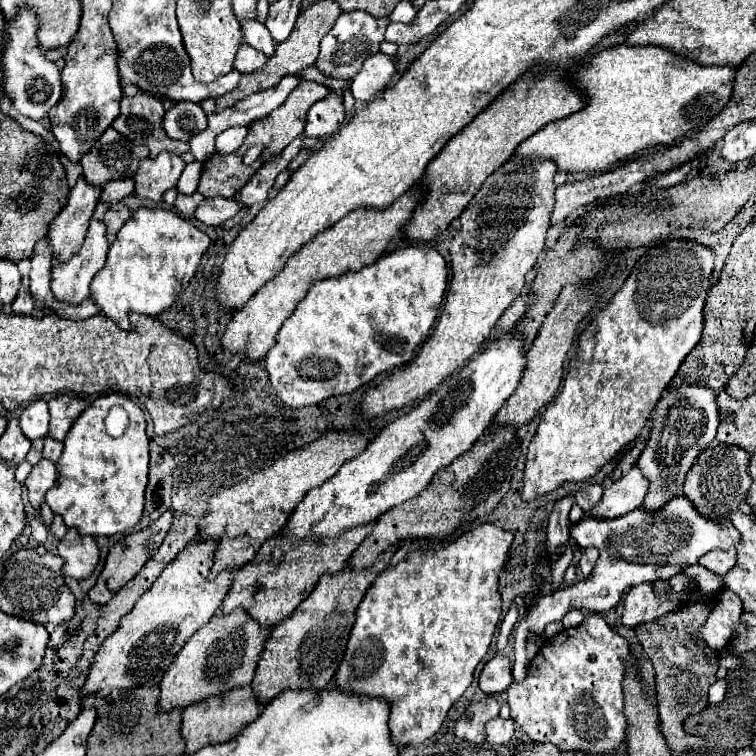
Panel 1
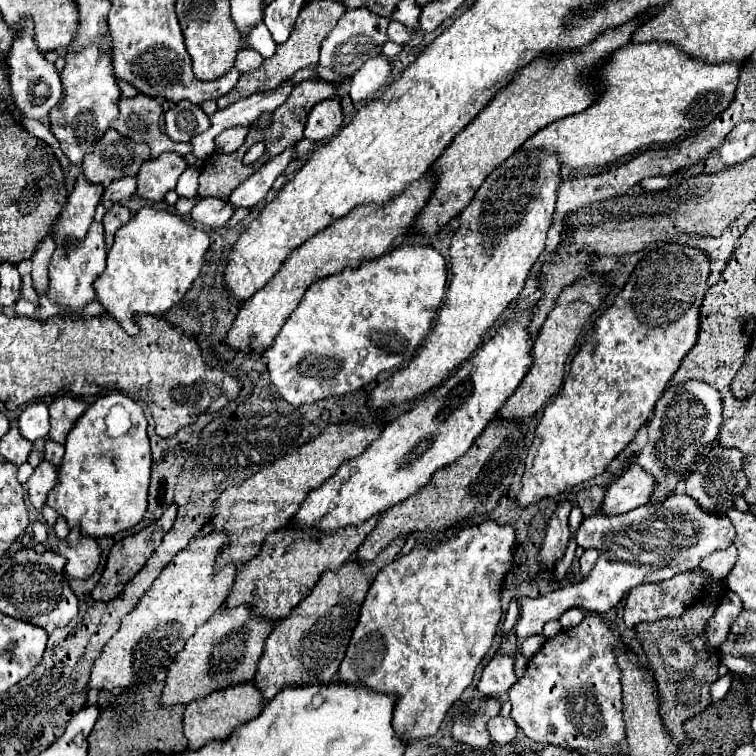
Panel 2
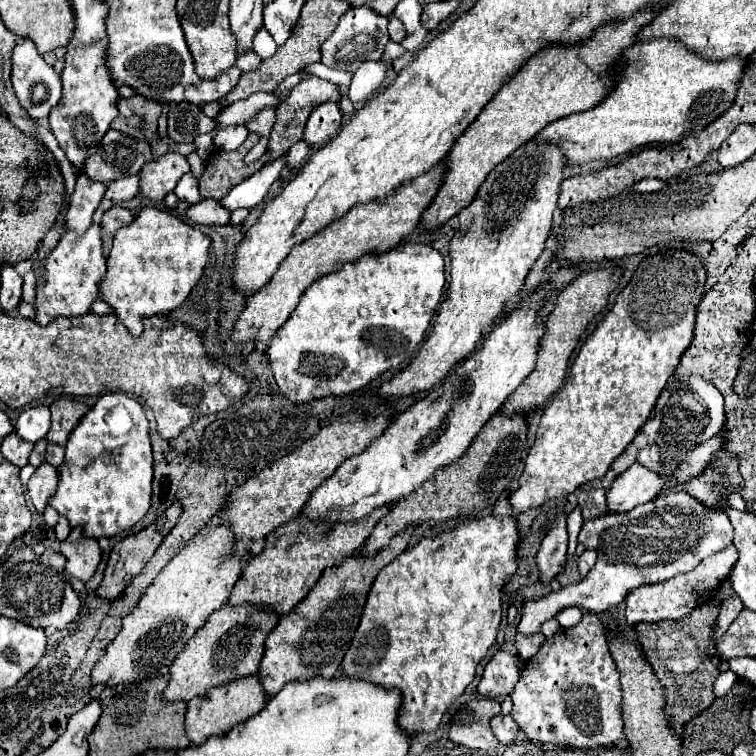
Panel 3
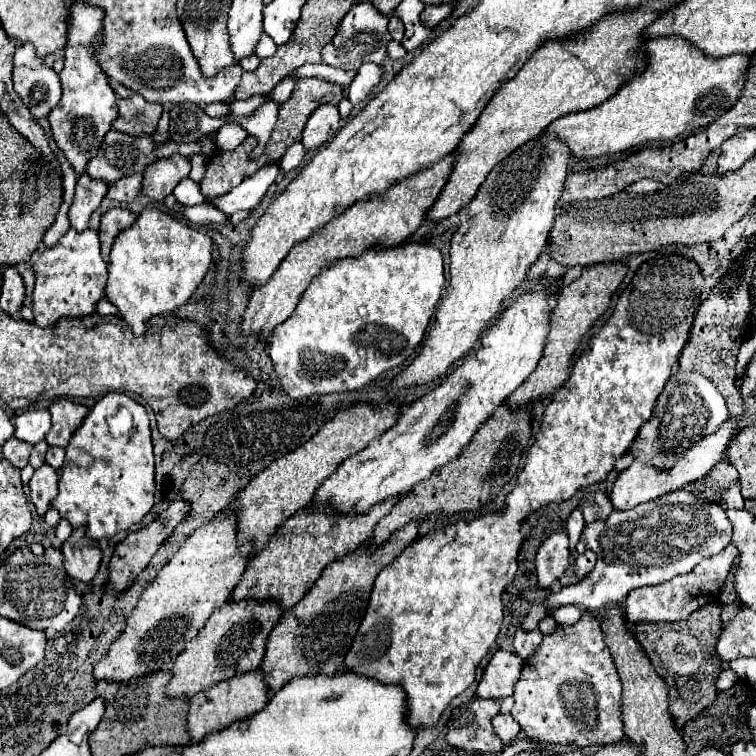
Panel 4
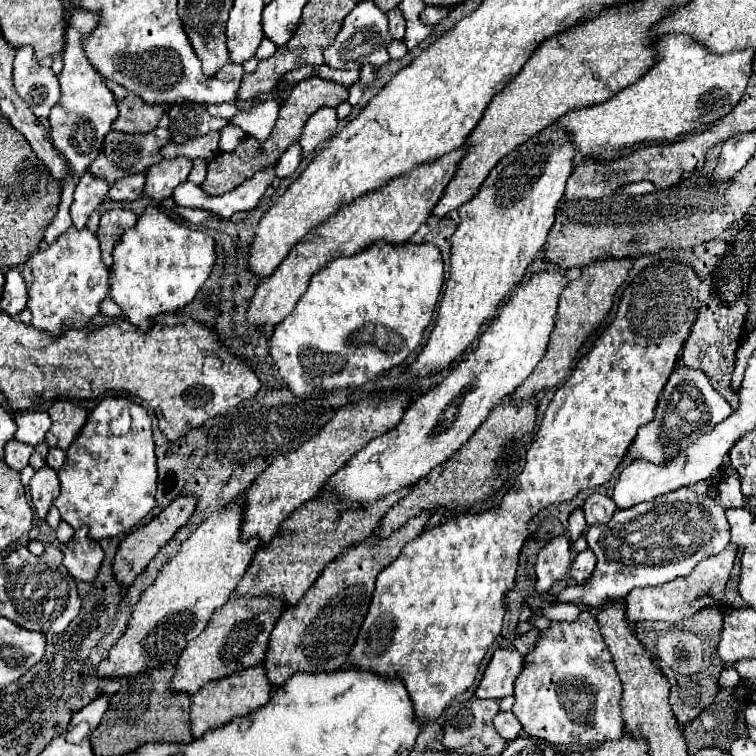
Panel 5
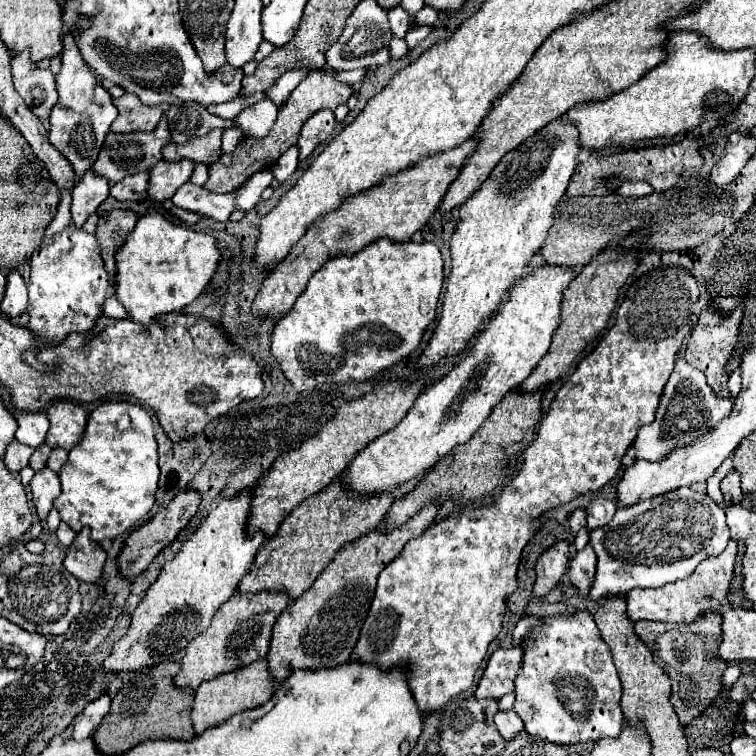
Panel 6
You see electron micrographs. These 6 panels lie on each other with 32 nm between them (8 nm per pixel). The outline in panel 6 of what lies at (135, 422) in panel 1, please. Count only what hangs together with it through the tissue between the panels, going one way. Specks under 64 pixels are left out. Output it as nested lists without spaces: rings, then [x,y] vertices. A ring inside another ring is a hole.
[[[108,400],[102,402],[88,418],[84,436],[80,438],[78,444],[68,454],[68,462],[62,466],[58,472],[60,482],[62,482],[62,494],[54,500],[54,506],[60,512],[62,522],[70,524],[74,532],[78,532],[82,526],[90,528],[92,540],[100,542],[104,538],[116,538],[118,534],[126,532],[128,528],[136,526],[138,520],[142,520],[150,508],[154,506],[154,494],[158,490],[158,454],[156,454],[156,440],[154,440],[154,428],[152,428],[152,418],[148,412],[132,402],[118,402],[118,400]],[[128,412],[132,418],[132,426],[126,432],[116,432],[114,422]]]

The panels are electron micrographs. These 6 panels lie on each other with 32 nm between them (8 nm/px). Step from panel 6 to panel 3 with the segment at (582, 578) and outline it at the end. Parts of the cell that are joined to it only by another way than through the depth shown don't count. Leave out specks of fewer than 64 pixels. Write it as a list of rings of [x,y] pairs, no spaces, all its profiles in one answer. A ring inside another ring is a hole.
[[[586,550],[582,556],[578,556],[578,572],[580,572],[580,576],[586,576],[590,570],[592,570],[592,566],[596,564],[596,552],[594,550]]]

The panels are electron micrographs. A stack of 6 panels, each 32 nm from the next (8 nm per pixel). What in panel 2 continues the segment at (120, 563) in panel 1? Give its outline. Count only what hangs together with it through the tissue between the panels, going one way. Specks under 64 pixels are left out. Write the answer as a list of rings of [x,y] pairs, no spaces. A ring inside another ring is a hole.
[[[170,506],[158,520],[154,520],[150,526],[146,526],[144,530],[132,534],[132,536],[126,536],[124,540],[120,540],[108,554],[108,560],[106,560],[106,568],[102,572],[102,578],[100,582],[96,584],[96,588],[92,590],[92,596],[98,600],[98,602],[110,602],[114,596],[118,596],[124,586],[142,570],[142,566],[148,562],[148,558],[154,554],[154,550],[160,546],[164,534],[172,528],[172,522],[176,518],[176,506]]]

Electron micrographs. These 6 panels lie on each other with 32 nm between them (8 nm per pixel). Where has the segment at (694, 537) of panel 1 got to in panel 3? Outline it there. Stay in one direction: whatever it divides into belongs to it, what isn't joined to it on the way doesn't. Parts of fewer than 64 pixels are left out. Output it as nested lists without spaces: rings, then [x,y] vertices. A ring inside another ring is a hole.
[[[674,490],[666,492],[664,496],[658,496],[656,500],[650,500],[648,504],[636,506],[630,512],[604,514],[604,516],[590,518],[582,524],[578,542],[584,544],[586,548],[592,548],[598,552],[596,566],[578,584],[562,586],[560,590],[550,592],[540,600],[522,600],[522,610],[520,610],[522,614],[520,614],[520,622],[518,622],[518,632],[522,636],[541,632],[542,624],[546,620],[556,618],[558,612],[562,612],[564,608],[570,608],[570,606],[580,606],[580,608],[584,608],[588,612],[596,612],[596,614],[606,612],[606,610],[618,606],[630,590],[634,590],[642,584],[658,584],[658,582],[664,582],[676,574],[694,570],[702,562],[702,558],[730,546],[732,538],[734,538],[734,528],[732,528],[724,510],[716,512],[714,508],[704,508],[704,506],[700,506],[698,500],[688,496],[688,492],[674,492]]]

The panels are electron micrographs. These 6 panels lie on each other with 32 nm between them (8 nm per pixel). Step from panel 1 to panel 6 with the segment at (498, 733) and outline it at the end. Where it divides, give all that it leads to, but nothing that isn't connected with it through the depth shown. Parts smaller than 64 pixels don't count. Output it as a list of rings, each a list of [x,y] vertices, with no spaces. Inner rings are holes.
[[[512,710],[498,712],[498,714],[494,716],[494,724],[496,724],[496,728],[498,728],[498,732],[502,734],[504,740],[512,740],[512,738],[516,738],[518,732],[524,730],[522,720],[520,720],[520,718],[516,716],[516,712],[512,712]]]

